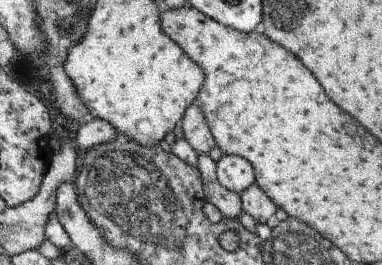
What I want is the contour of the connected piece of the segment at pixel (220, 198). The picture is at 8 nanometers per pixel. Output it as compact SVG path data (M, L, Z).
M209 154L198 155L198 169L203 181L206 202L213 203L224 217L238 219L242 210L242 200L239 193L225 188L217 178L216 162Z

